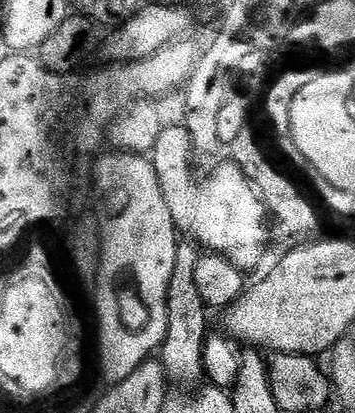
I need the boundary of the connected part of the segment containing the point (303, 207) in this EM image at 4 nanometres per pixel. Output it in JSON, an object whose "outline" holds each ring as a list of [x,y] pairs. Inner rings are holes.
{"outline":[[[252,127],[243,129],[236,136],[235,142],[228,145],[227,152],[231,155],[232,163],[243,170],[243,174],[255,187],[261,199],[265,201],[265,209],[269,211],[271,221],[271,236],[284,246],[300,246],[308,244],[318,235],[317,231],[321,228],[321,220],[317,217],[317,212],[313,209],[313,204],[269,161],[267,153],[261,149],[261,144],[257,141],[257,136],[253,133]]]}

